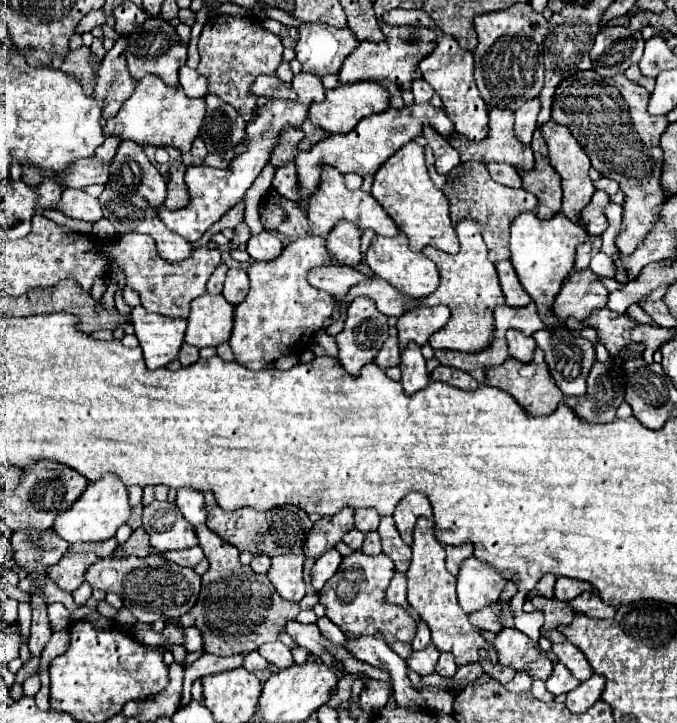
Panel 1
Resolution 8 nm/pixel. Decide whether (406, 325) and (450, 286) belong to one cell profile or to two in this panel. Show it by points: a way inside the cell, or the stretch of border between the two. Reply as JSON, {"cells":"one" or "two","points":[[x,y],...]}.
{"cells":"two","points":[[422,305],[429,306],[430,308],[448,306],[451,311],[449,322],[446,323],[442,330],[435,332],[428,342]]}

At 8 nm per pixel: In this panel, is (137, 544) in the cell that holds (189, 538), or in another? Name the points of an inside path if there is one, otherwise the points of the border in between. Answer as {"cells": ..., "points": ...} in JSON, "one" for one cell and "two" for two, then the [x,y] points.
{"cells":"two","points":[[142,527],[145,529],[145,532],[147,532],[147,534],[149,535],[153,552]]}

